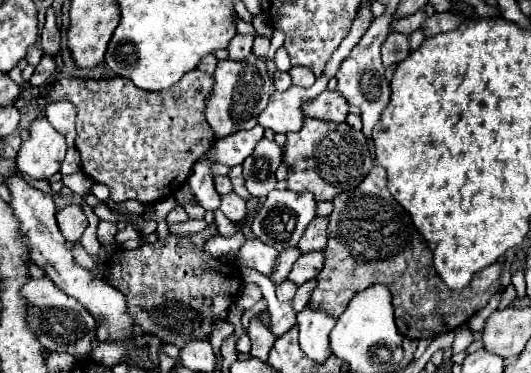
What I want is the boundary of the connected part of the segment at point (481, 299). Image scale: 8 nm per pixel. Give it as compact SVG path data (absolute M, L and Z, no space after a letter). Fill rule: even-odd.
M377 164L355 190L335 196L327 230L329 240L323 250L325 264L311 294L311 304L325 310L331 318L339 318L357 292L385 284L391 290L399 332L407 338L421 340L463 326L475 312L483 310L499 290L499 262L477 272L467 288L449 290L443 284L433 270L431 250L413 226L409 214L389 194L387 174Z

